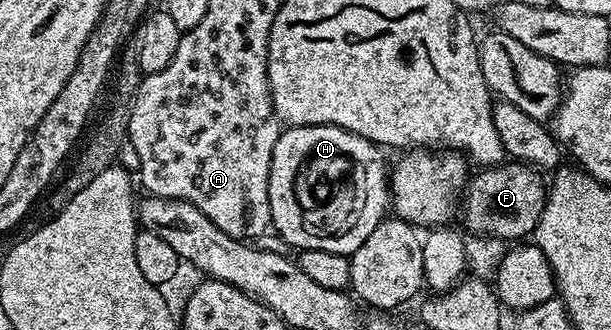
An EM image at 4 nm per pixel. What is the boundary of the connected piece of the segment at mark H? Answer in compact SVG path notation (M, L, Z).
M293 125L284 128L277 139L277 147L273 147L273 159L269 171L269 207L271 208L271 223L274 232L279 232L291 245L296 245L296 250L320 249L334 253L353 254L378 225L385 220L389 213L389 165L383 162L384 150L374 141L365 139L356 133L345 131L336 125Z

